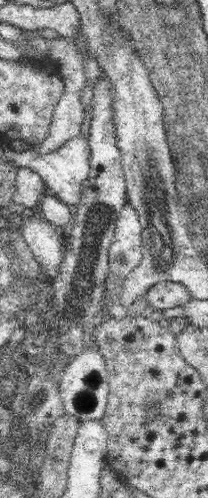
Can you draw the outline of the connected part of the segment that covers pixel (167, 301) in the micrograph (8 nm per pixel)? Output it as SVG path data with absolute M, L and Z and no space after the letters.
M167 280L155 283L145 293L147 305L160 311L186 305L191 298L191 294L185 285L181 282Z

